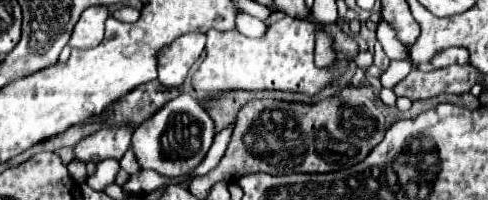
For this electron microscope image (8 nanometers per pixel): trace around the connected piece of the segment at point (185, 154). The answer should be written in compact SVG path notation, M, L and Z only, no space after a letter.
M188 93L172 99L154 117L144 121L132 135L132 147L142 169L154 169L164 177L180 177L192 171L208 153L216 129L208 111Z

